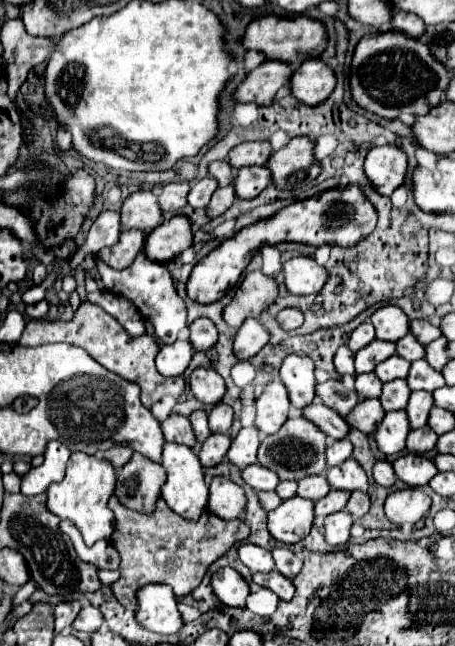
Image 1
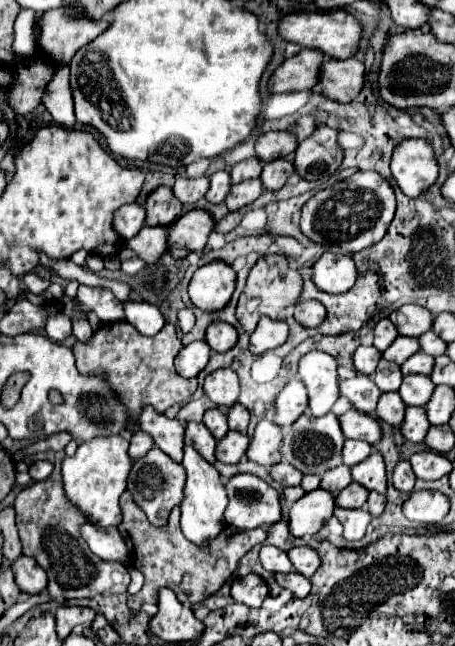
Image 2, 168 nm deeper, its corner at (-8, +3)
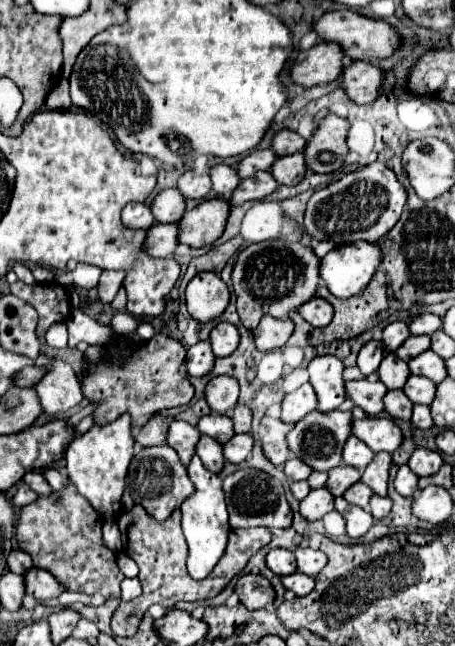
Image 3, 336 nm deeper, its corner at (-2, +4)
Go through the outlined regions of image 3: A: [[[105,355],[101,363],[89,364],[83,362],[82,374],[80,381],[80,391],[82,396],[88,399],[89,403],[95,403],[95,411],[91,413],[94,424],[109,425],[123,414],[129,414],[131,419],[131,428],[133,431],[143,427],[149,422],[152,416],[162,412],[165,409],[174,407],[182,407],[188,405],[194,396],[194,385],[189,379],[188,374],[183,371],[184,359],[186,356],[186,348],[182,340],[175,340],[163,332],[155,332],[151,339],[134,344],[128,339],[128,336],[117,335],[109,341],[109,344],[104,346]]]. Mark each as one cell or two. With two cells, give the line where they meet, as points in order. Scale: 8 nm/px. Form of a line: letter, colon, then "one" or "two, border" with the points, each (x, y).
A: one

